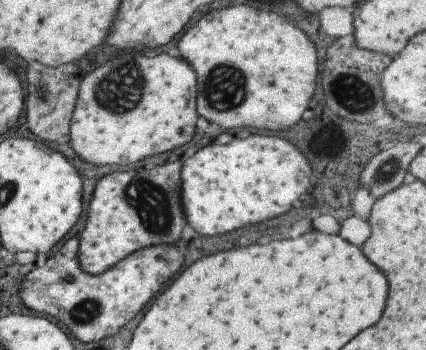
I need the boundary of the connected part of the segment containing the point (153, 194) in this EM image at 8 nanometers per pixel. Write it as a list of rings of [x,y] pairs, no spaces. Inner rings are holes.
[[[181,162],[103,176],[89,200],[86,224],[78,237],[81,270],[98,275],[140,248],[175,242],[186,224],[180,201]]]

